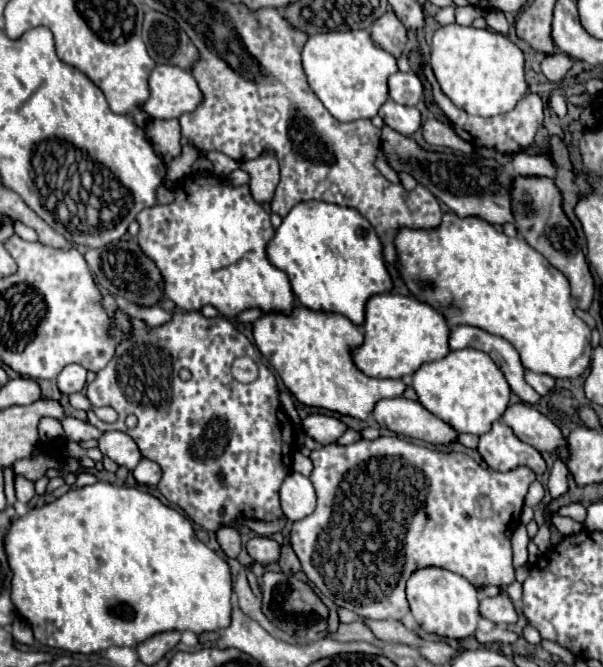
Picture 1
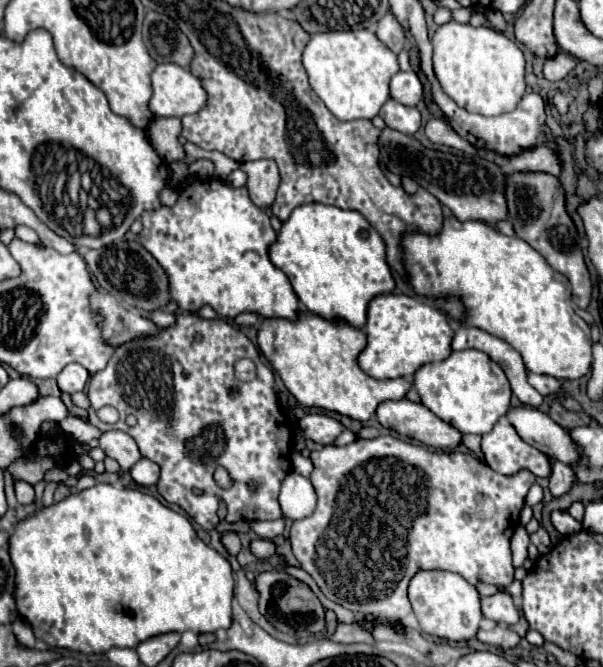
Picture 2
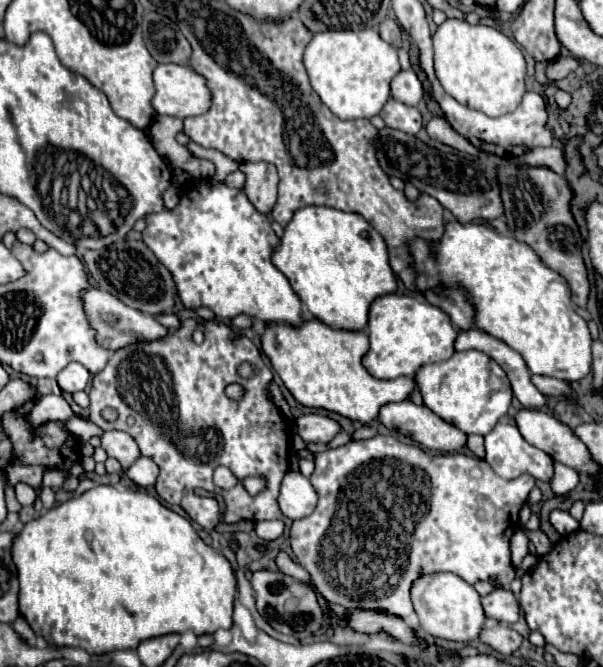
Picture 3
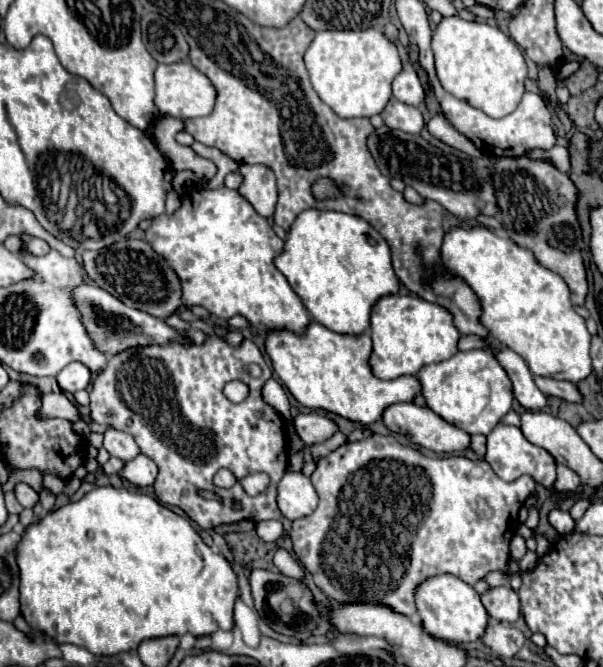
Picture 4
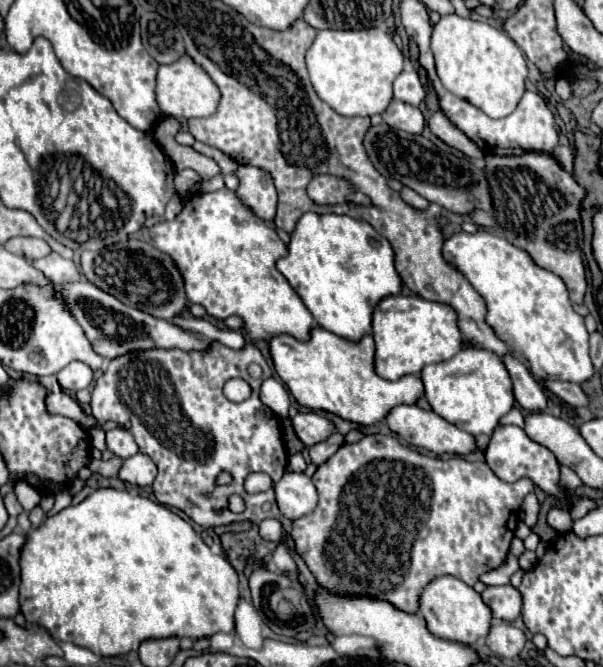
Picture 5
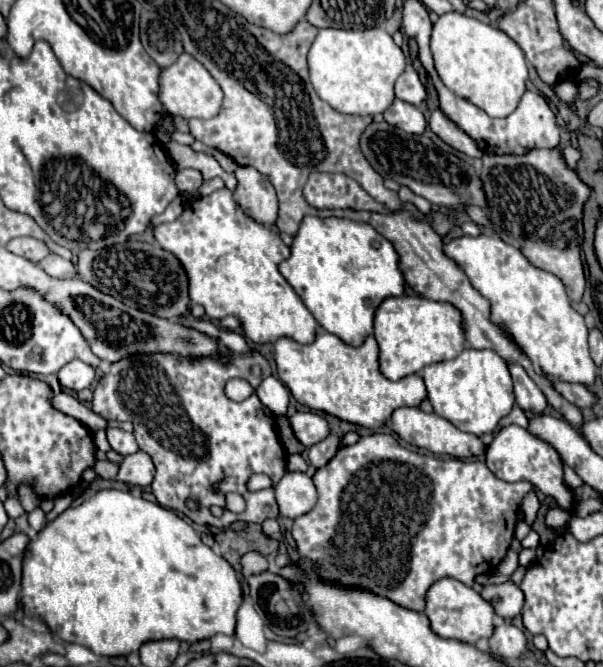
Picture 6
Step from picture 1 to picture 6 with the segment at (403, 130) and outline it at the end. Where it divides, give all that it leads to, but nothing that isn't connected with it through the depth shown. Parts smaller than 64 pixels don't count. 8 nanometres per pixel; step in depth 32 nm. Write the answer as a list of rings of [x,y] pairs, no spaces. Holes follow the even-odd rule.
[[[394,100],[394,104],[384,112],[384,120],[408,134],[422,134],[426,130],[426,118],[424,114],[402,100]]]

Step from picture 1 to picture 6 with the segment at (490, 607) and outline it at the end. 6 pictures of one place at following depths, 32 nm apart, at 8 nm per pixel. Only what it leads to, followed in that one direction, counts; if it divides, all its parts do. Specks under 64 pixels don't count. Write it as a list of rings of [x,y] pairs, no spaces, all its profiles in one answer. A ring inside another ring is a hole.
[[[502,582],[502,584],[484,584],[482,598],[490,602],[498,616],[512,620],[520,614],[524,606],[524,592],[514,582]]]

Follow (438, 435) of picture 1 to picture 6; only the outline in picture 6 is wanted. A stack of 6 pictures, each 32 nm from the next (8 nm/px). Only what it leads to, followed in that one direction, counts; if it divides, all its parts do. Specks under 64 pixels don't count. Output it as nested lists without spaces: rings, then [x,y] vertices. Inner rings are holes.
[[[398,408],[392,414],[390,420],[392,420],[392,430],[402,440],[406,440],[408,444],[414,444],[418,448],[426,448],[426,450],[430,450],[434,454],[440,454],[440,456],[470,458],[470,456],[480,456],[486,450],[484,442],[478,436],[468,434],[468,432],[462,432],[454,424],[450,424],[448,420],[444,420],[442,416],[438,416],[438,414],[426,414],[420,408]]]

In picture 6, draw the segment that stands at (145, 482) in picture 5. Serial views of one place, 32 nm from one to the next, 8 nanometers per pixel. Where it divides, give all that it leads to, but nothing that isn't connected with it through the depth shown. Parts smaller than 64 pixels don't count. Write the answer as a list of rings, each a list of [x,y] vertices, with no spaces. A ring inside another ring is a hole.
[[[138,450],[138,452],[124,458],[115,479],[124,484],[144,488],[144,486],[148,486],[152,482],[152,478],[154,478],[154,462],[146,452]]]

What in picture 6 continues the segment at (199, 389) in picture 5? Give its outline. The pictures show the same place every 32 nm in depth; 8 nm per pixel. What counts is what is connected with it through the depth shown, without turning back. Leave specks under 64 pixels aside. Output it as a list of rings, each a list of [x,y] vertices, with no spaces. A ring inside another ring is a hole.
[[[232,352],[232,362],[230,366],[222,366],[216,360],[198,360],[198,364],[190,364],[182,360],[180,356],[130,356],[128,360],[120,360],[110,366],[110,372],[98,382],[92,398],[92,410],[100,412],[108,422],[132,422],[134,426],[134,436],[146,454],[150,454],[154,466],[156,466],[156,476],[152,480],[152,492],[158,500],[160,506],[168,510],[178,510],[196,524],[202,526],[216,526],[216,528],[226,528],[232,522],[264,522],[268,518],[278,518],[278,504],[274,498],[274,486],[280,482],[280,478],[286,472],[286,454],[282,450],[282,444],[278,440],[276,432],[276,422],[274,422],[274,412],[268,410],[256,396],[256,392],[246,398],[244,402],[234,402],[226,396],[224,386],[232,378],[242,378],[246,380],[252,388],[258,388],[258,384],[270,376],[270,364],[260,352],[252,352],[252,356],[240,356]],[[252,366],[260,366],[262,374],[254,376]],[[252,474],[268,474],[272,480],[272,486],[266,490],[250,492],[246,488],[248,480]],[[212,484],[218,484],[220,492],[212,492]],[[228,492],[238,492],[246,500],[246,510],[242,514],[234,514],[226,508],[224,496]],[[192,496],[200,502],[200,510],[192,512],[186,508],[184,500]],[[210,506],[220,506],[224,512],[220,518],[214,518],[210,514]]]

